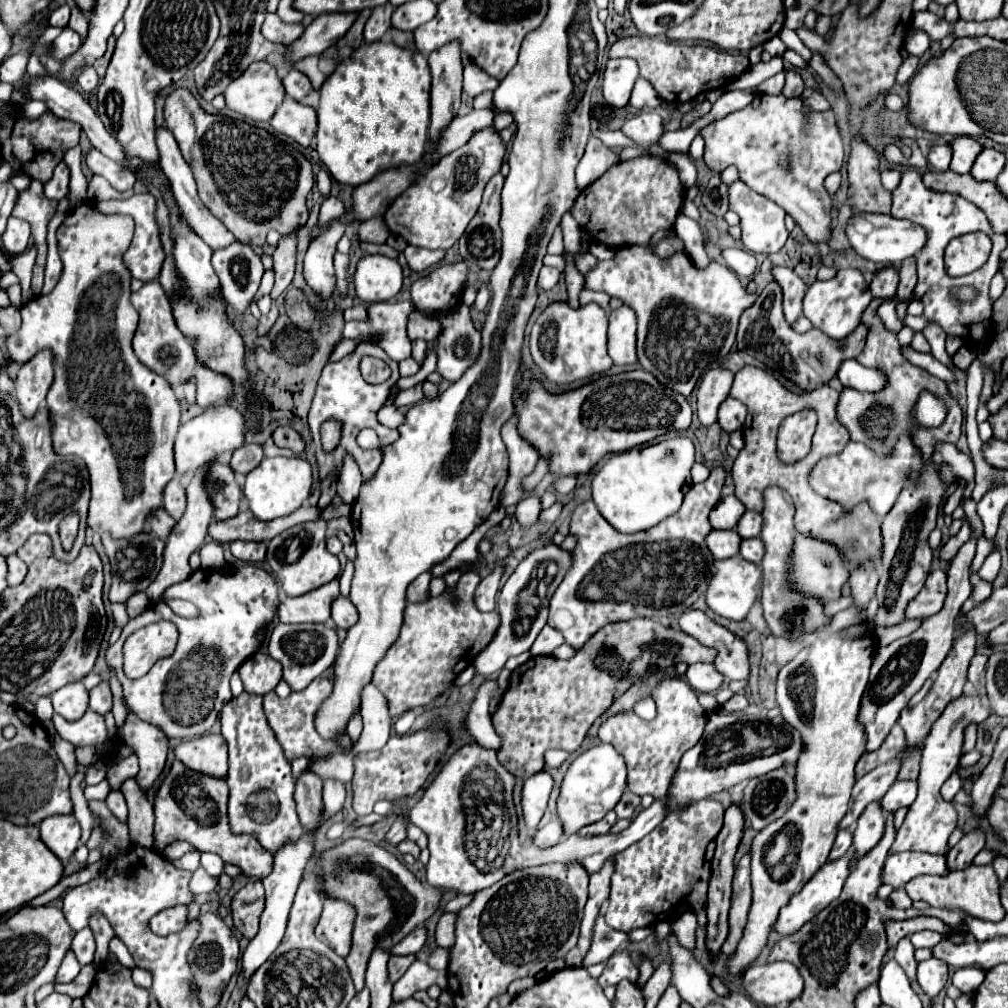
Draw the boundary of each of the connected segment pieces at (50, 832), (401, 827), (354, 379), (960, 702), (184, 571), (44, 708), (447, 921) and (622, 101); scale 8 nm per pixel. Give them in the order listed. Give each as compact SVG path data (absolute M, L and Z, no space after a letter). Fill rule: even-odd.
M73 815L47 817L41 821L41 839L61 861L67 861L79 847L81 827Z
M397 815L395 823L391 825L391 829L387 831L385 835L385 841L391 843L391 845L397 845L399 841L403 841L407 835L405 835L405 815Z
M361 343L353 353L345 355L341 361L335 361L331 365L327 365L321 373L321 379L319 379L319 385L317 385L317 393L315 393L315 399L313 399L313 405L311 405L311 411L309 411L309 427L311 427L311 433L313 433L313 447L315 447L315 455L317 455L317 461L319 461L319 475L325 477L333 467L341 469L341 459L343 459L343 453L349 451L359 467L361 467L361 473L363 473L363 479L369 479L377 467L381 465L381 459L383 459L383 447L385 445L391 445L393 441L397 441L399 437L399 431L397 429L387 429L383 425L377 423L377 409L383 407L383 403L387 401L389 397L389 391L391 387L397 383L399 379L399 369L397 369L397 363L393 359L387 357L387 353L379 347L379 345L373 345L373 343ZM363 355L371 355L371 357L377 357L381 361L385 361L389 367L391 367L391 377L385 381L385 383L379 383L379 385L371 385L367 383L361 373L359 373L359 359ZM329 419L335 419L341 423L341 441L339 445L335 447L335 451L325 451L321 441L319 441L319 431L321 431L321 425ZM363 427L371 427L375 429L377 437L379 437L379 443L381 447L375 447L375 449L361 449L357 445L357 435Z
M961 695L959 699L953 699L945 707L941 717L935 721L931 733L925 739L925 747L923 747L919 793L913 805L909 807L901 829L897 831L895 843L891 845L891 853L903 853L903 851L923 851L923 853L943 853L943 855L947 853L947 839L957 827L957 813L955 813L955 807L941 797L939 789L959 763L965 729L969 725L983 723L989 717L989 713L991 711L981 703L979 695Z
M213 461L205 463L193 477L193 481L189 483L187 487L187 509L185 509L185 515L177 521L175 529L171 531L169 539L167 539L167 545L165 545L165 553L163 553L163 567L159 571L159 575L155 577L155 581L147 587L147 597L151 603L157 603L157 599L161 597L163 599L163 591L175 583L181 583L183 579L187 579L187 575L191 575L191 567L189 567L189 557L191 553L199 551L203 541L205 541L205 535L207 535L207 527L209 527L209 521L213 519L213 503L211 503L211 497L205 489L205 481L207 481L207 471L209 471L209 465Z
M39 697L37 703L35 703L35 715L45 721L45 719L51 719L54 715L54 709L51 707L51 699L49 697Z
M445 913L439 919L435 939L437 939L437 945L445 947L445 949L455 943L455 913Z
M609 59L603 75L605 101L613 107L625 107L629 103L637 79L639 79L639 67L635 59Z

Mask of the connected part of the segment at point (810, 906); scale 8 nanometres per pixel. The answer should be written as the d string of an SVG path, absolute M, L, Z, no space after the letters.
M849 851L847 855L843 855L841 859L835 859L835 861L827 861L807 883L805 887L789 901L789 905L785 905L779 913L779 919L775 923L775 931L779 931L781 935L789 935L789 933L795 933L797 929L801 929L807 921L811 921L821 909L825 909L833 899L839 897L841 893L841 885L845 883L847 875L851 873L851 861L855 857L855 851Z

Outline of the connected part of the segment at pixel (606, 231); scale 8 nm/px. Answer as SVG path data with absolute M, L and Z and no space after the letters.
M643 155L633 161L617 163L595 183L585 187L571 207L579 227L587 229L597 243L617 245L647 245L659 229L673 229L675 217L681 211L683 197L677 171L663 157Z

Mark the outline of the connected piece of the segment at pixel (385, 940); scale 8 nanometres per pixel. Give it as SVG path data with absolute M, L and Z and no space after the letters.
M347 839L339 847L325 851L317 861L315 873L331 897L347 901L357 911L353 945L347 957L347 967L357 991L365 987L365 967L375 945L393 947L399 943L405 935L409 935L437 911L443 897L443 891L437 887L423 885L399 857L363 839Z

